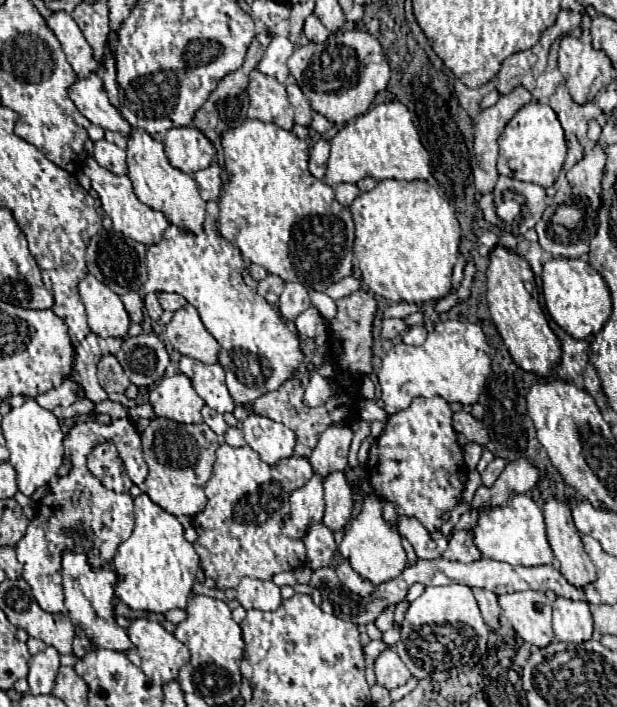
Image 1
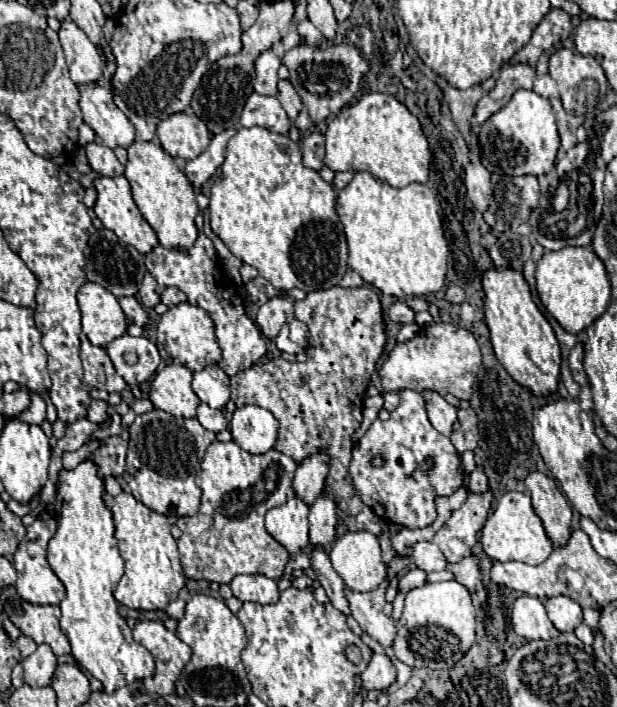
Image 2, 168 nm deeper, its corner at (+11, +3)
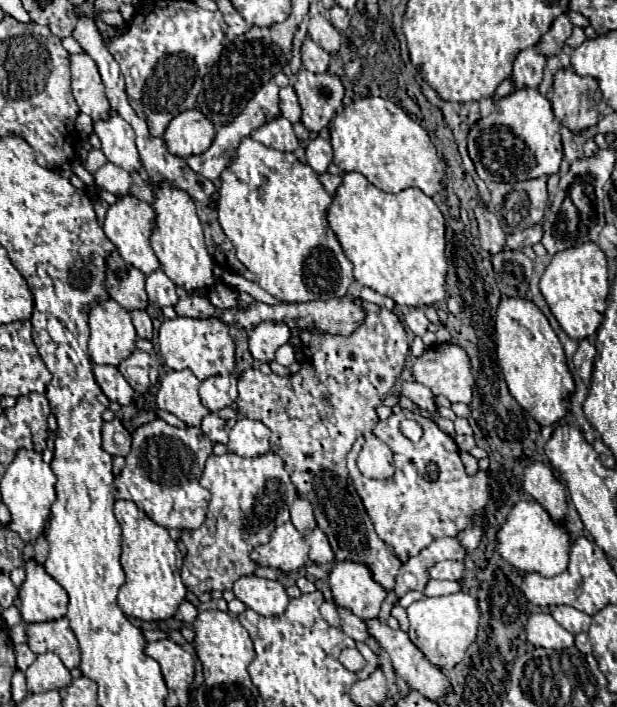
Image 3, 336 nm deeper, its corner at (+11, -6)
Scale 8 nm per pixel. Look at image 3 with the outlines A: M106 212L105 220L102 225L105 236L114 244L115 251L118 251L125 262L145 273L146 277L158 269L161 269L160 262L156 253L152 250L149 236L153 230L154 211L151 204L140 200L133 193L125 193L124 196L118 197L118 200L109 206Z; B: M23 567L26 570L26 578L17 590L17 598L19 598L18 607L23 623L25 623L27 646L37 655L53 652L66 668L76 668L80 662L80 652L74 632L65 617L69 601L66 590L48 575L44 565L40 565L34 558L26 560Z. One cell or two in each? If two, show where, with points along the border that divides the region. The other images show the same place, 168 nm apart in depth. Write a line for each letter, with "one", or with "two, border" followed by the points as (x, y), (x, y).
A: one
B: two, border (64, 617), (44, 621), (25, 623)

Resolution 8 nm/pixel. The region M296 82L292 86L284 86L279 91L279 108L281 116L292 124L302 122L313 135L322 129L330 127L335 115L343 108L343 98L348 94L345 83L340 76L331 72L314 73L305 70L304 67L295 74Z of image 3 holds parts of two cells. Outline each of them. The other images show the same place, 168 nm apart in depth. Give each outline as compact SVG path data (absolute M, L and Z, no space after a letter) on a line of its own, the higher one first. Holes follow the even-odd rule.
M304 67L295 74L294 91L298 95L301 107L301 122L313 135L321 132L322 129L330 127L335 115L343 108L343 98L348 94L345 83L340 76L331 72L314 73L305 70Z
M289 85L280 89L279 108L281 116L284 116L292 124L301 121L301 107L294 87Z

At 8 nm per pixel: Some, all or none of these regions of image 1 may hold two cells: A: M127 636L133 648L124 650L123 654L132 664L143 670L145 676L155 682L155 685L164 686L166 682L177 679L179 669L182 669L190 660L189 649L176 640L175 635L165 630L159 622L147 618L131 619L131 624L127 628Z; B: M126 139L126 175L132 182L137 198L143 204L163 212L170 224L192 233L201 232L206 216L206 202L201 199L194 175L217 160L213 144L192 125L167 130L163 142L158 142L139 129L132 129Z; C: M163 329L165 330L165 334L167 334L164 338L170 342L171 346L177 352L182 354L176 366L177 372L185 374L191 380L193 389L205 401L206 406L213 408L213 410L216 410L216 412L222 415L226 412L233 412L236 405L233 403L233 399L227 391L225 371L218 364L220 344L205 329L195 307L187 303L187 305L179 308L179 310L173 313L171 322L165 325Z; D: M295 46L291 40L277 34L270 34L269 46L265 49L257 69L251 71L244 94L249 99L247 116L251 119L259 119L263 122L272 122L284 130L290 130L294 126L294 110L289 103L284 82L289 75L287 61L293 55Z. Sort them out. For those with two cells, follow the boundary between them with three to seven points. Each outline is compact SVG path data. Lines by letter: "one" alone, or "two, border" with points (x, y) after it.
A: one
B: two, border (162, 142), (166, 159), (174, 167), (193, 175)
C: two, border (182, 355), (194, 357), (204, 363), (217, 363)
D: two, border (257, 69), (271, 75), (283, 84)

